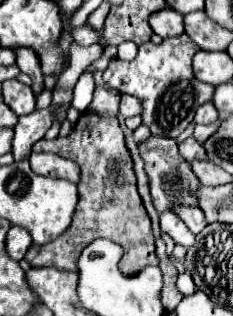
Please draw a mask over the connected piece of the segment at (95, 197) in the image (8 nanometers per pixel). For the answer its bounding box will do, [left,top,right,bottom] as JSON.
[26,111,158,275]

